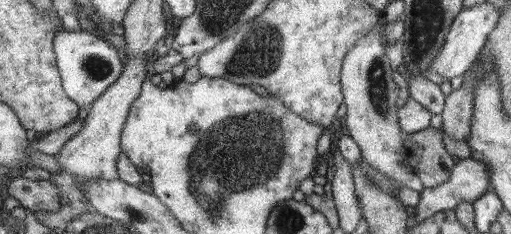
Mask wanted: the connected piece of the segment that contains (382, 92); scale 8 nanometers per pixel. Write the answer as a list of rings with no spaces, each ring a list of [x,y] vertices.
[[[375,25],[346,54],[342,70],[342,91],[345,95],[345,106],[347,106],[346,130],[359,146],[362,158],[368,164],[401,187],[420,193],[425,188],[425,184],[412,169],[404,167],[402,161],[408,151],[405,146],[406,135],[403,134],[400,125],[400,107],[397,105],[399,75],[390,66],[387,48],[384,27]]]

